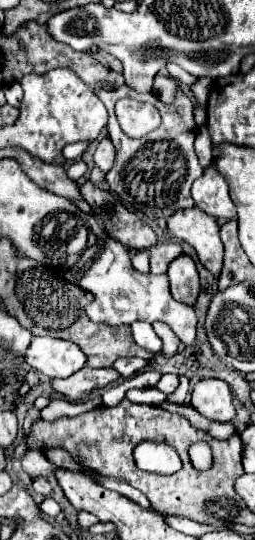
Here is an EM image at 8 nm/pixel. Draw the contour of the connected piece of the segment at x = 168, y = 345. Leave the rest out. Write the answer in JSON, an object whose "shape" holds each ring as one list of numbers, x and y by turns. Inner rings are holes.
{"shape":[[155,322,153,324,153,330,163,340,163,354,177,354,177,348,179,348,181,340,163,322]]}

